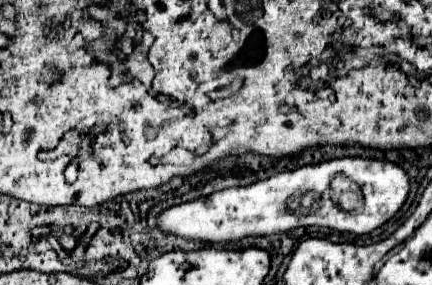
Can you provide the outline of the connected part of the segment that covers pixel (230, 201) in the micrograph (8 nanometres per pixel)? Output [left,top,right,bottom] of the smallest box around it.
[158,157,410,243]

